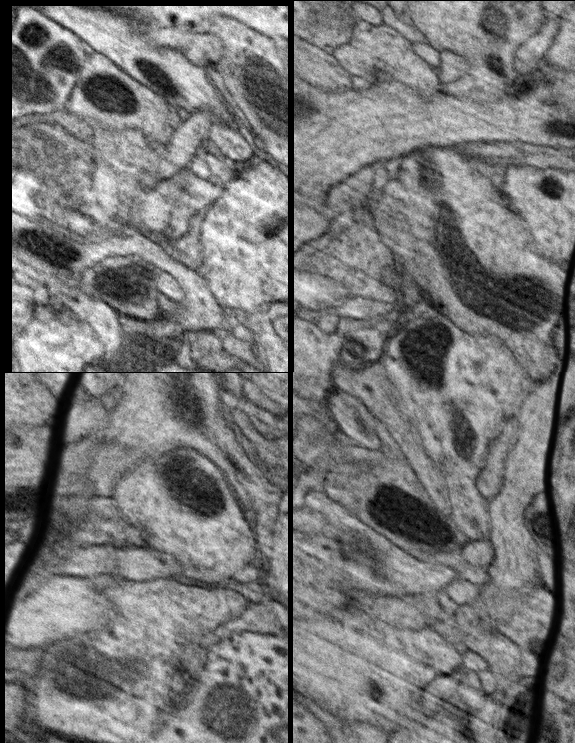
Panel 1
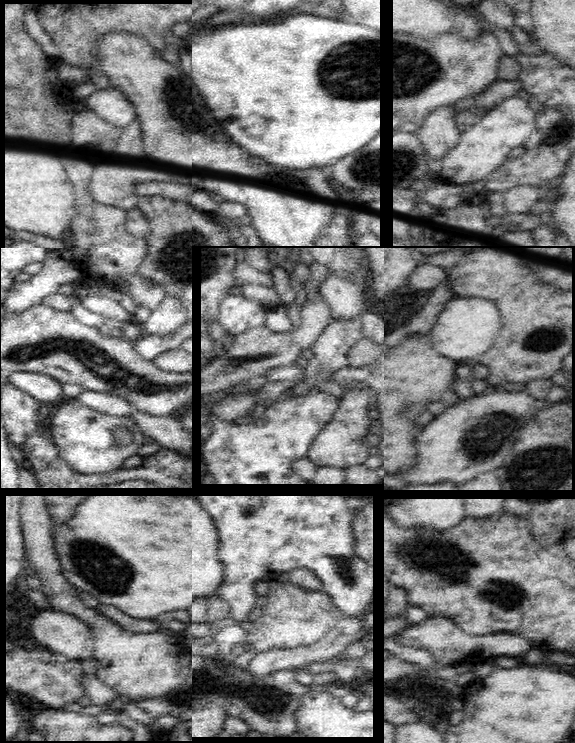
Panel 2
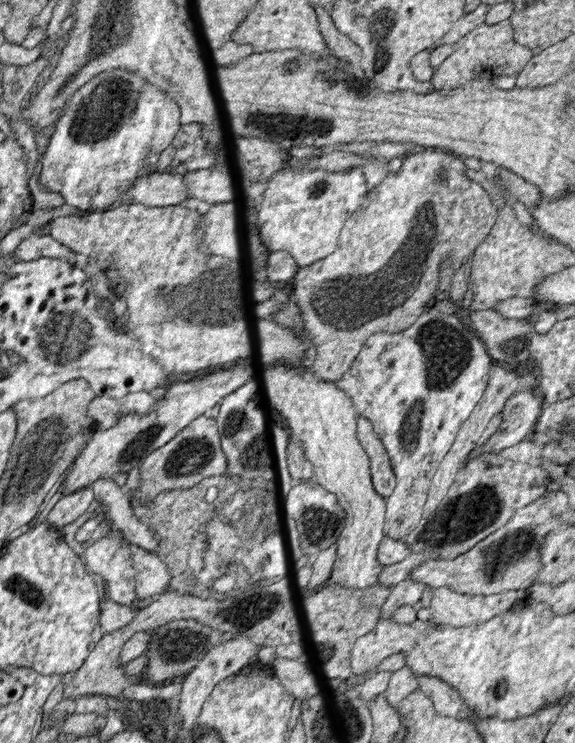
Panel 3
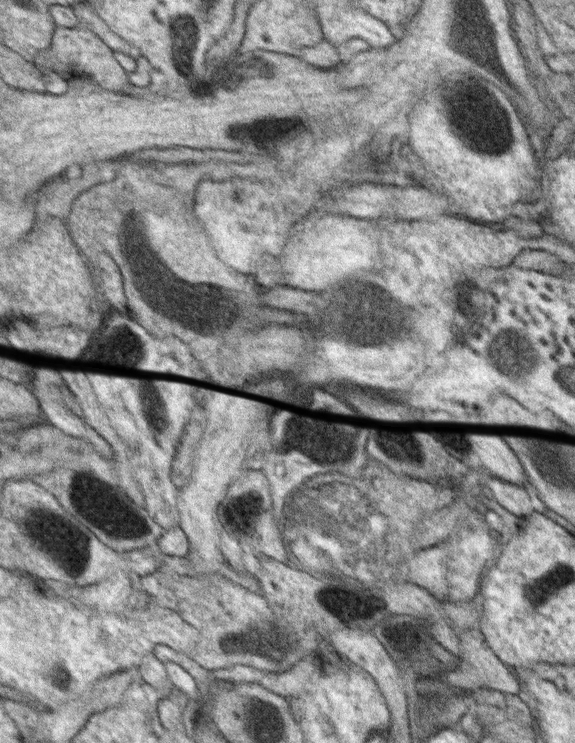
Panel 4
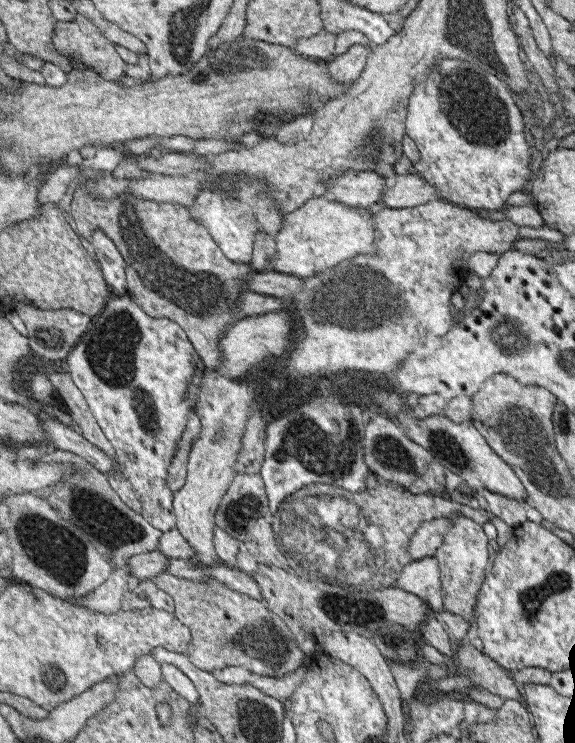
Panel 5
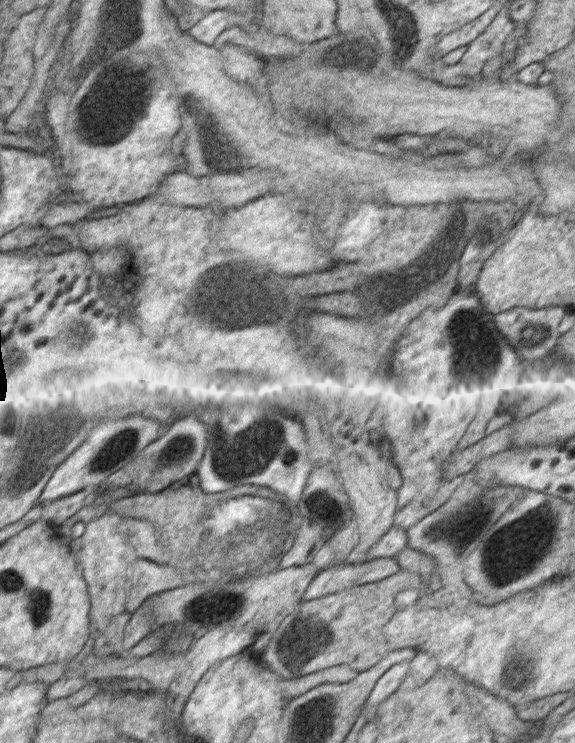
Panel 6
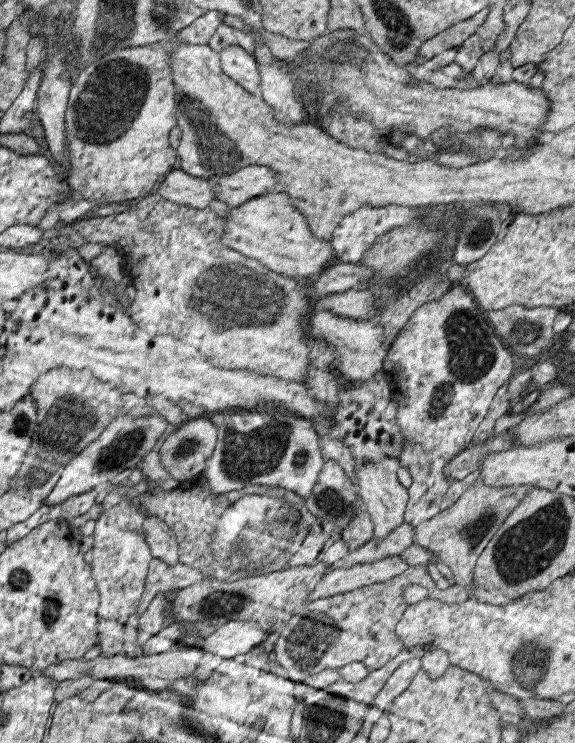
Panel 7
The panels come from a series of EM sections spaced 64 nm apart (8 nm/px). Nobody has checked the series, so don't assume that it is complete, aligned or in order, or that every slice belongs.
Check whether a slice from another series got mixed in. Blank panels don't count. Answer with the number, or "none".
2

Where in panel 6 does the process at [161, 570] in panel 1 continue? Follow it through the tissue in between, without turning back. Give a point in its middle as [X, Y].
[179, 189]

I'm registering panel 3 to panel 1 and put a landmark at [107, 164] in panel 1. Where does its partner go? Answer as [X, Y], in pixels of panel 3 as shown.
[192, 529]

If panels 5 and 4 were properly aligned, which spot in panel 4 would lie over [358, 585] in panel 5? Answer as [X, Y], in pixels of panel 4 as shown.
[359, 576]

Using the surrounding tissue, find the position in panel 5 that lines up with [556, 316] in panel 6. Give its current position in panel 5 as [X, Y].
[26, 316]

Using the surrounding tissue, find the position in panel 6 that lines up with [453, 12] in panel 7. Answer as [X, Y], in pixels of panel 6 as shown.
[461, 12]

